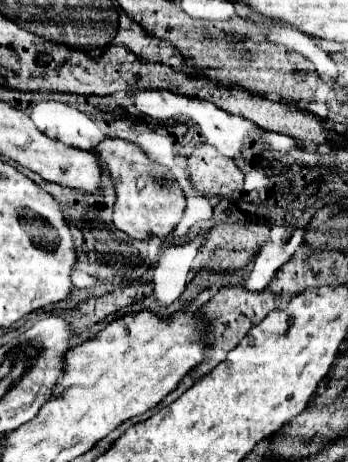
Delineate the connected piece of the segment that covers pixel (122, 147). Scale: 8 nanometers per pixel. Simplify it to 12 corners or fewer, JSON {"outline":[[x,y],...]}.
{"outline":[[105,139],[115,227],[167,239],[187,207],[169,169],[141,147]]}

